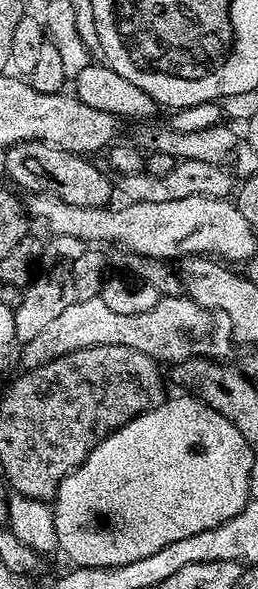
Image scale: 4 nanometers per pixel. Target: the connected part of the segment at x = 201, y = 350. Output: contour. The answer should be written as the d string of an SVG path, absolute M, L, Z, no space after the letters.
M182 294L179 296L161 296L151 306L151 310L143 310L143 314L118 314L116 310L111 310L100 298L95 300L74 299L73 303L67 306L46 328L39 333L35 339L24 341L21 352L21 360L25 366L36 366L59 358L63 354L71 354L80 348L90 348L91 346L131 346L131 350L139 350L143 354L153 357L158 362L176 362L186 360L192 356L207 356L210 358L225 358L231 345L231 336L224 327L217 328L206 309L200 308L195 301Z

